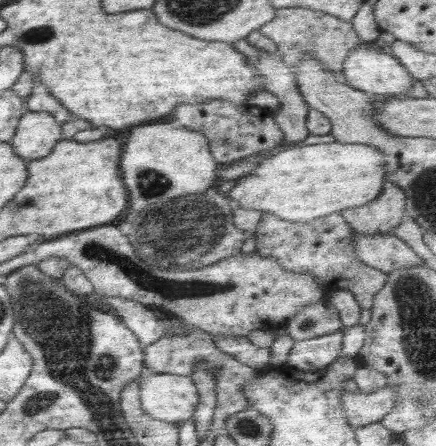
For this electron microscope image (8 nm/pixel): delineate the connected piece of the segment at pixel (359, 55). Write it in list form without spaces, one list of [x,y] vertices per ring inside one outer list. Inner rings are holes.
[[[359,43],[343,61],[343,70],[347,85],[360,91],[373,94],[395,95],[400,98],[402,94],[414,86],[415,78],[409,74],[407,68],[401,64],[397,57],[387,49],[381,49],[373,43]]]

